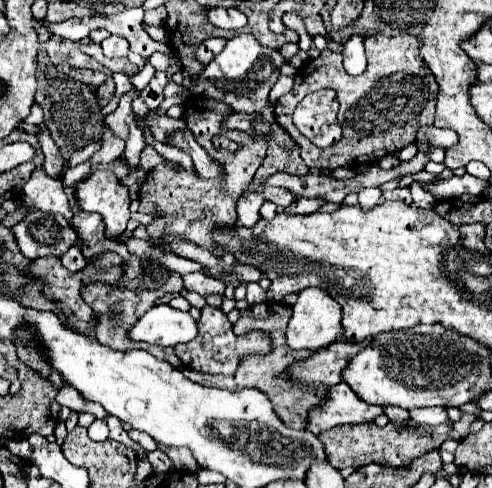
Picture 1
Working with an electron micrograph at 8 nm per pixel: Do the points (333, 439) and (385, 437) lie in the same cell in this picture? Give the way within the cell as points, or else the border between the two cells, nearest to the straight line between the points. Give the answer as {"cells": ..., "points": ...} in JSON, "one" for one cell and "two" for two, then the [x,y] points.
{"cells":"one","points":[[360,436]]}

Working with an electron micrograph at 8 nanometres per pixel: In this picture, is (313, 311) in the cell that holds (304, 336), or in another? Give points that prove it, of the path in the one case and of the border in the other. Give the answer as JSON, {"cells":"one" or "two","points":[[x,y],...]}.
{"cells":"one","points":[[309,324]]}

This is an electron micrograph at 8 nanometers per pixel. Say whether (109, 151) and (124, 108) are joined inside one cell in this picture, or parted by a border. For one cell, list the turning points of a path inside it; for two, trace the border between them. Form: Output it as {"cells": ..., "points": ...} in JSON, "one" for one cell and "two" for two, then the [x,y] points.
{"cells":"two","points":[[105,126],[111,129],[117,137],[125,141],[126,148],[123,157]]}

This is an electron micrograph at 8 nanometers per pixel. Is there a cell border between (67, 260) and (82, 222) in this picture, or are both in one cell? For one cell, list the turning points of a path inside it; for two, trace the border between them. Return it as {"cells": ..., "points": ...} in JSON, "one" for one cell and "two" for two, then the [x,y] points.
{"cells":"two","points":[[77,238],[81,239],[81,250],[83,256],[88,259]]}

